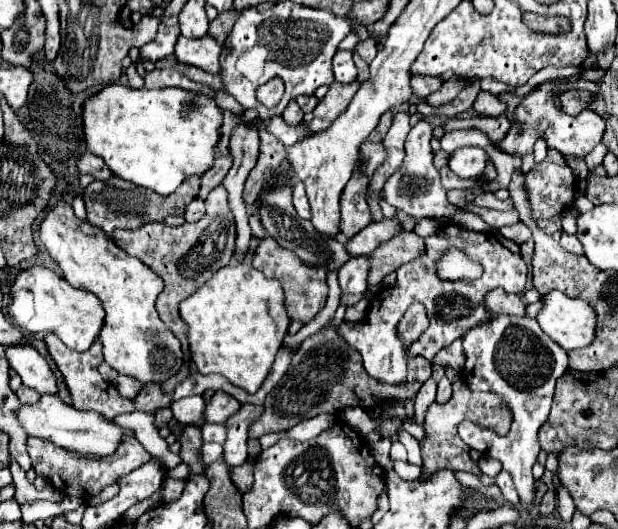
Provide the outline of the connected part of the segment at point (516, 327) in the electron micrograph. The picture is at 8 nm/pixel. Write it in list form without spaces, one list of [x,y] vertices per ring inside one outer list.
[[[493,314],[489,322],[473,326],[463,338],[465,350],[465,368],[463,380],[473,392],[495,392],[507,404],[513,414],[511,430],[505,436],[495,434],[489,428],[481,428],[473,422],[459,424],[459,436],[467,446],[482,454],[491,456],[511,472],[515,488],[521,498],[521,508],[529,512],[533,506],[533,474],[531,468],[537,462],[539,440],[537,432],[549,416],[555,380],[567,370],[567,352],[555,344],[535,320],[517,318],[509,314]]]

